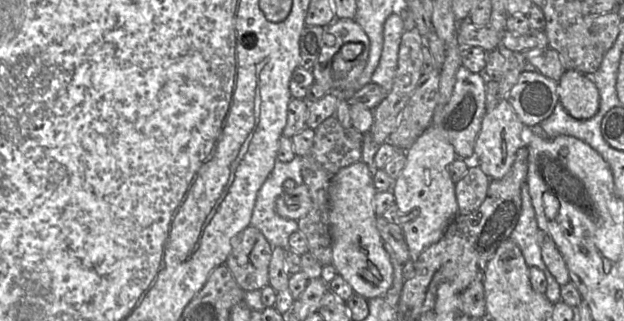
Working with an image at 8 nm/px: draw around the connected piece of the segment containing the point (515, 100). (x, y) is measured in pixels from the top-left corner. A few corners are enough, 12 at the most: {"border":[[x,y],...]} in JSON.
{"border":[[527,67],[508,95],[526,129],[559,102],[557,82]]}

